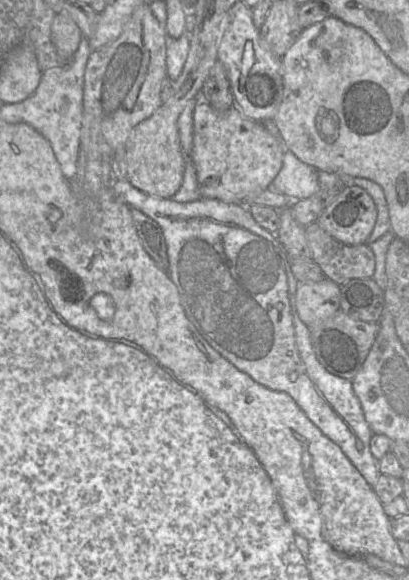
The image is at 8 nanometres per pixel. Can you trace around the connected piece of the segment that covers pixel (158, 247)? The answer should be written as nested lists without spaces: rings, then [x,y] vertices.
[[[131,208],[131,214],[144,250],[160,270],[168,272],[167,245],[160,226],[137,209]]]

